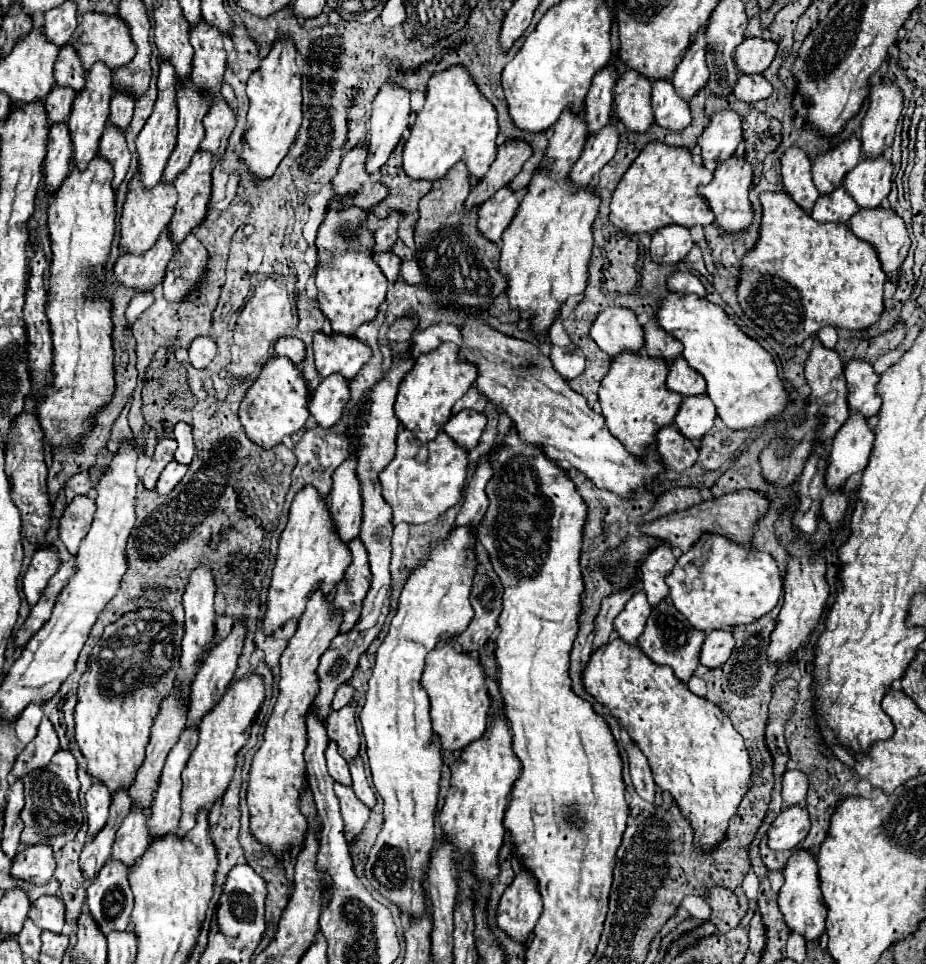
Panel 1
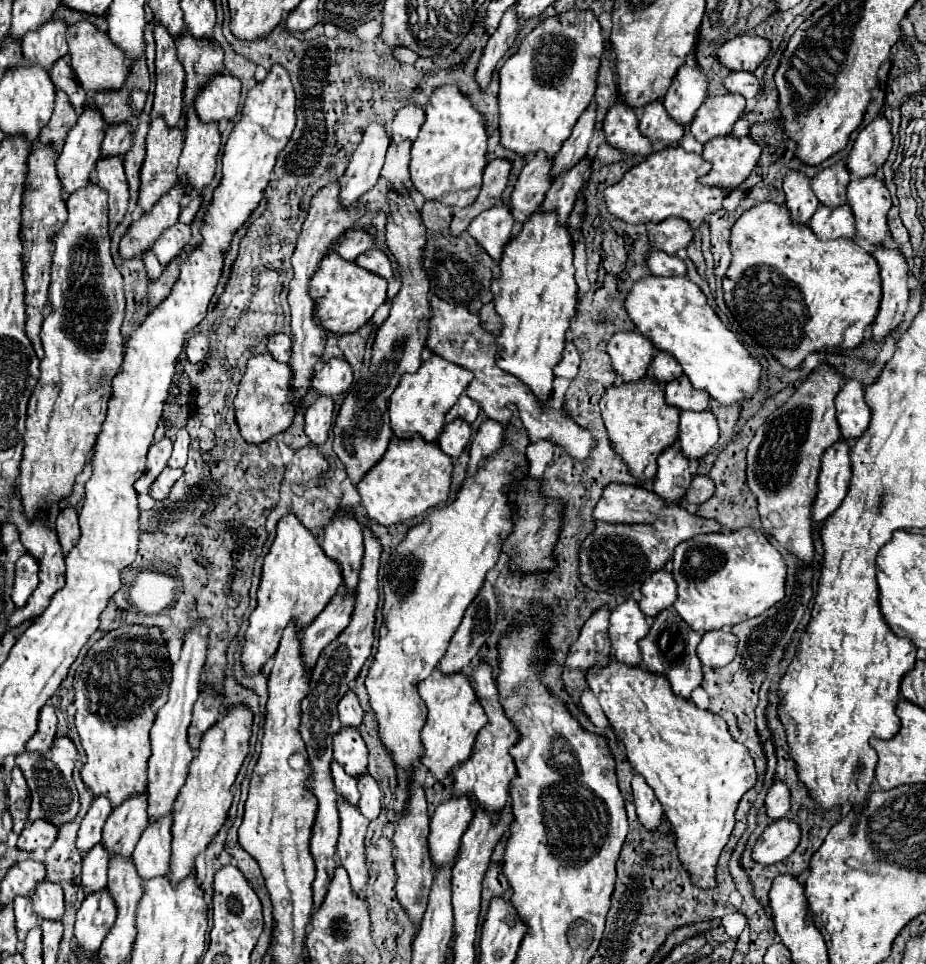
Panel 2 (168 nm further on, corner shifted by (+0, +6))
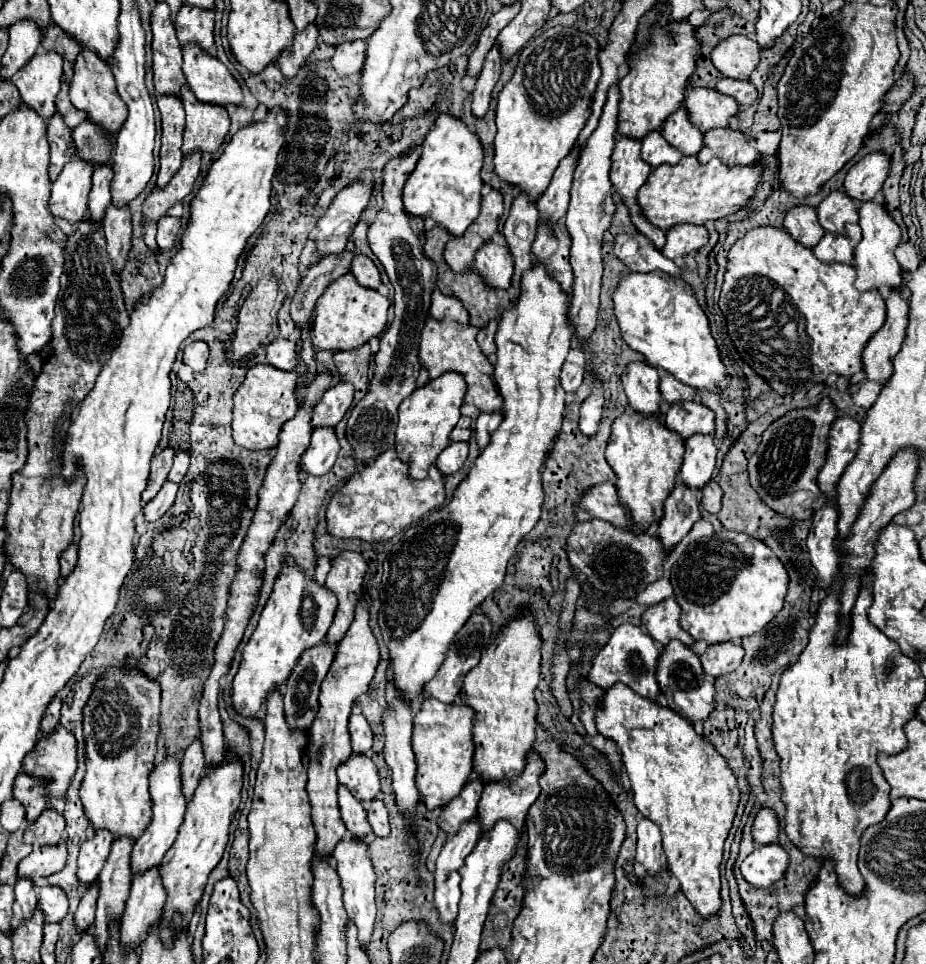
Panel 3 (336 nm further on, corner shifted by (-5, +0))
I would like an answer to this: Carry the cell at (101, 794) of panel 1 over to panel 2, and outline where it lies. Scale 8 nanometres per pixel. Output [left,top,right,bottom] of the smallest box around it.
[76,796,112,852]

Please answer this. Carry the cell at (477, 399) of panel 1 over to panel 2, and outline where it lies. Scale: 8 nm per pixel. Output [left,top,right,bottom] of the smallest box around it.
[446,392,480,424]

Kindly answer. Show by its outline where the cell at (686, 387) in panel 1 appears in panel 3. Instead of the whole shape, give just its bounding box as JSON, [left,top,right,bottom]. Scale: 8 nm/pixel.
[665,402,715,440]

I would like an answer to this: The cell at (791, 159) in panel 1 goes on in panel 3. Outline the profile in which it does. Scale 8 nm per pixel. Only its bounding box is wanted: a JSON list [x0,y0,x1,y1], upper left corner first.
[785,206,825,248]

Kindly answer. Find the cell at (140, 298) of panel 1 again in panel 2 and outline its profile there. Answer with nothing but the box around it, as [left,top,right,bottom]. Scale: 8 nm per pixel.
[142,250,162,282]

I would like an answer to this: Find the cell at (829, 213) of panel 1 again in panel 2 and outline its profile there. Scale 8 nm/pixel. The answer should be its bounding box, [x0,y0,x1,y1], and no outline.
[810,204,854,240]

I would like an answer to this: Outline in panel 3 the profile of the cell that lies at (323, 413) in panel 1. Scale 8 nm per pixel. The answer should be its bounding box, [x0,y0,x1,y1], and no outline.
[299,428,339,478]

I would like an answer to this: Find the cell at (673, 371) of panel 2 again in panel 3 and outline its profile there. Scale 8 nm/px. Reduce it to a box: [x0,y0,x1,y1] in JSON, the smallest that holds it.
[659,374,697,404]

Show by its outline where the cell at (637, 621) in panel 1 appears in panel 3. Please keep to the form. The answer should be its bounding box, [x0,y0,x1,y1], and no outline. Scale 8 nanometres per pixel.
[587,624,661,702]

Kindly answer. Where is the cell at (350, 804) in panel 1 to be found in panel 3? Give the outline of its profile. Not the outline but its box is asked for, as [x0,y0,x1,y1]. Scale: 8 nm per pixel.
[333,840,375,948]

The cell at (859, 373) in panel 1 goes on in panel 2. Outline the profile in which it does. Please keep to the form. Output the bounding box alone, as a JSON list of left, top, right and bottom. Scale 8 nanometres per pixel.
[836,378,870,438]

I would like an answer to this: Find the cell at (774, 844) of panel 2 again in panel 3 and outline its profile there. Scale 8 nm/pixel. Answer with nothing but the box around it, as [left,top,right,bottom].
[741,844,789,888]

